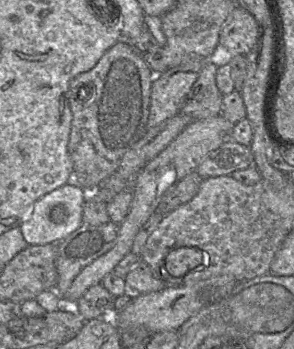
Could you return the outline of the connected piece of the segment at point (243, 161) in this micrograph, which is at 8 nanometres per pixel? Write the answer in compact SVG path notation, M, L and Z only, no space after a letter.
M229 141L210 152L195 171L202 178L209 178L231 175L234 171L253 165L254 157L250 146Z

